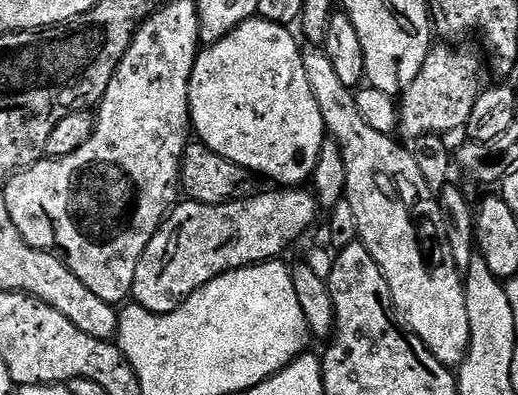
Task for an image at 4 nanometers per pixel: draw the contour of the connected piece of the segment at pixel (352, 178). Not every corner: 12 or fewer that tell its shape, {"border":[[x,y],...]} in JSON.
{"border":[[304,48],[345,199],[400,322],[433,359],[469,347],[441,211],[394,136]]}

